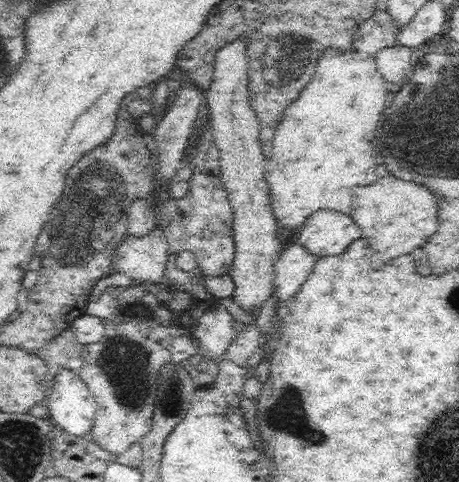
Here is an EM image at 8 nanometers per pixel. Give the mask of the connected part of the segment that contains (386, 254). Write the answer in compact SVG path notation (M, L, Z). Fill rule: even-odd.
M393 173L378 176L371 184L363 185L363 189L355 186L353 196L349 214L361 227L362 236L371 243L377 255L373 257L375 265L397 255L411 253L415 247L422 246L425 239L439 227L439 203L435 195L427 187L415 181L405 181L405 178Z

